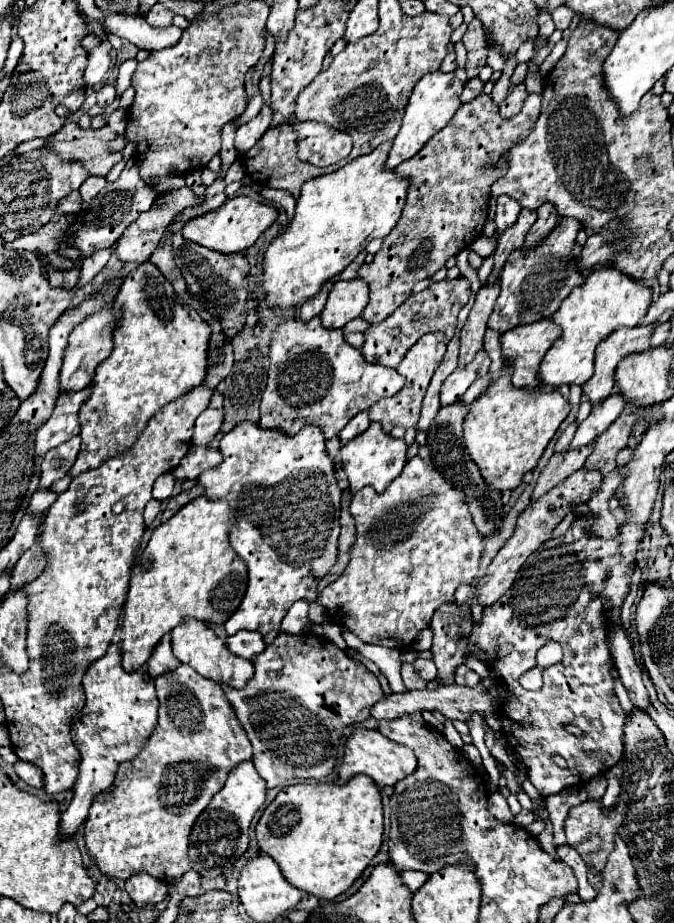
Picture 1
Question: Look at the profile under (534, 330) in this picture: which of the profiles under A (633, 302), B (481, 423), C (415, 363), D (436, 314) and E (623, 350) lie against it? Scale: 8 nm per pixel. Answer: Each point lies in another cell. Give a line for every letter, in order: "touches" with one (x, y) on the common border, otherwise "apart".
A: touches (547, 350)
B: touches (513, 384)
C: apart
D: apart
E: apart

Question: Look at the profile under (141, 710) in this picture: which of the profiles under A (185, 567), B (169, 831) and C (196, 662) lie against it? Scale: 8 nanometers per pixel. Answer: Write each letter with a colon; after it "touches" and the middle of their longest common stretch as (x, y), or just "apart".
A: touches (121, 660)
B: touches (136, 755)
C: apart

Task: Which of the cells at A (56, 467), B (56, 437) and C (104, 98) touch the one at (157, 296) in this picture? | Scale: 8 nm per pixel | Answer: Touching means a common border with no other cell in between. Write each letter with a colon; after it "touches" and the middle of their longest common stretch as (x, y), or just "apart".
A: touches (76, 455)
B: touches (80, 409)
C: apart

